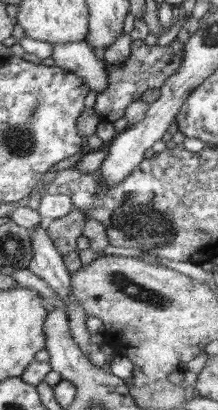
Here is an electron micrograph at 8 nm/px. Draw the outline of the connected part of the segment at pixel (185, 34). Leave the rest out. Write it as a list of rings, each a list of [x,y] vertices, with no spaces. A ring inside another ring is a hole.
[[[189,16],[179,31],[177,37],[166,47],[159,45],[149,46],[142,40],[134,40],[131,43],[131,54],[119,64],[108,64],[108,87],[97,93],[95,106],[92,108],[101,120],[115,123],[126,115],[126,109],[133,101],[138,101],[145,90],[149,88],[161,88],[163,83],[175,74],[182,65],[183,49],[186,42],[198,32],[202,22]]]

